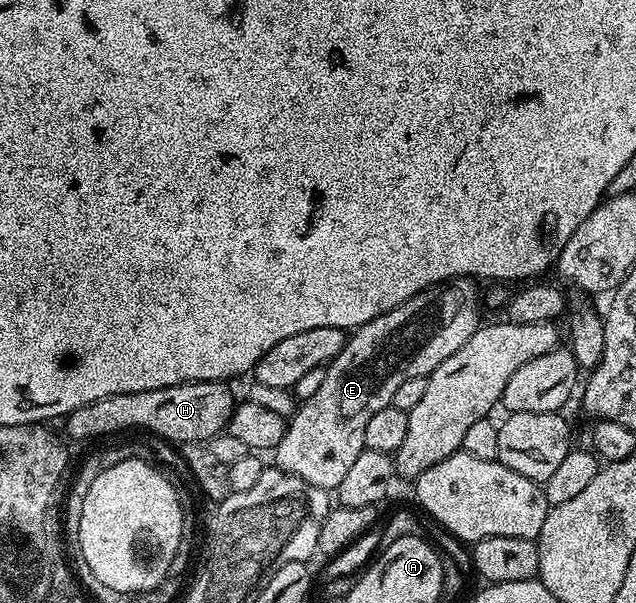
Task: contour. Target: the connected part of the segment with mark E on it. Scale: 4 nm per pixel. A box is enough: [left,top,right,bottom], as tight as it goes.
[275,277,482,490]

